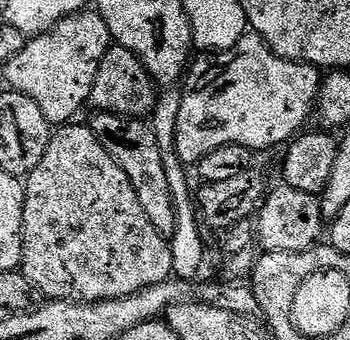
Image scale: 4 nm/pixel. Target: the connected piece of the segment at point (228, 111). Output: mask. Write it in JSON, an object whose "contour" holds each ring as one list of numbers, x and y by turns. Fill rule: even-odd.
{"contour":[[245,34,230,50,200,59,204,60,197,64,195,61,187,73,188,93,181,98,180,109,176,112,176,152,182,163,195,166,210,154,210,150,218,150,218,146,227,144,246,146,256,154,260,154,263,148,287,145,305,127,303,124,314,116,320,98,321,69,313,64,282,58,260,36]]}

